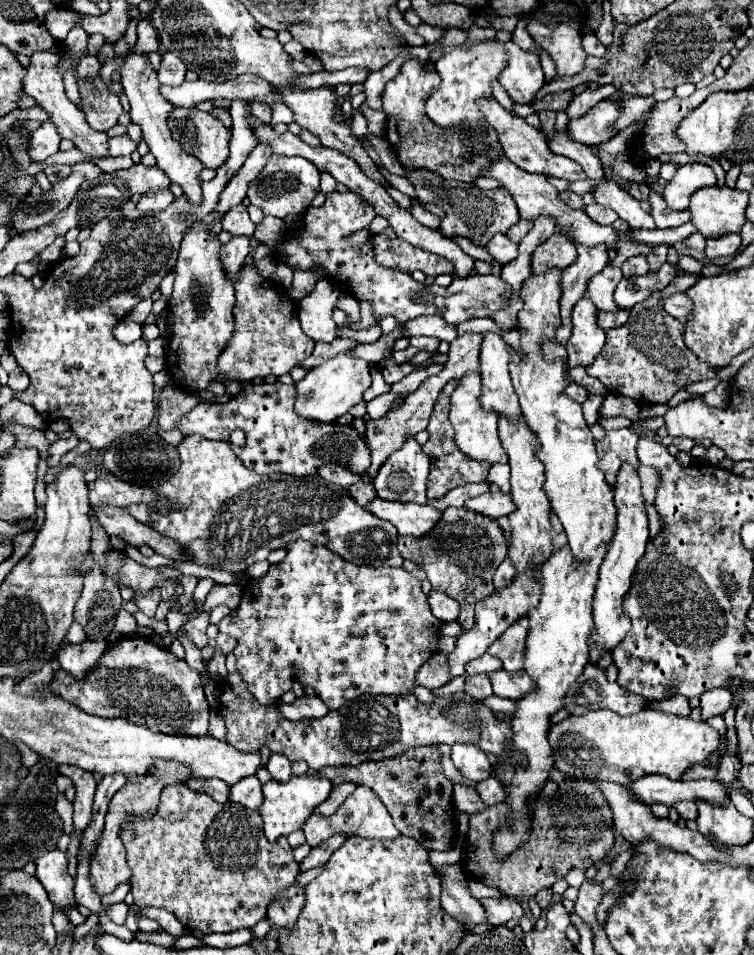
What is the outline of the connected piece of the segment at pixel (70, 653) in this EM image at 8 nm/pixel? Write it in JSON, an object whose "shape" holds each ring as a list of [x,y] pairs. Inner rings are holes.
{"shape":[[[107,636],[85,638],[85,642],[81,644],[63,644],[57,652],[57,660],[61,668],[65,668],[77,678],[83,678],[103,656],[105,648],[107,648]]]}

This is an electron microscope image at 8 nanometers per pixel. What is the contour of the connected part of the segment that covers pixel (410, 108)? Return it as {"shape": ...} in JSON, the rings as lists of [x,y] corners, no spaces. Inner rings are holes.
{"shape":[[[409,60],[405,62],[403,66],[403,72],[391,80],[387,86],[385,86],[385,92],[383,92],[383,110],[387,114],[387,130],[385,130],[385,138],[389,140],[389,144],[393,146],[399,162],[403,168],[409,168],[409,170],[429,170],[429,172],[437,172],[441,178],[445,180],[461,180],[461,182],[475,182],[477,178],[481,178],[485,174],[485,168],[491,164],[489,158],[499,158],[499,156],[505,156],[505,152],[501,150],[501,142],[497,140],[497,136],[493,132],[477,132],[479,128],[475,128],[475,132],[467,132],[465,126],[451,126],[451,128],[441,128],[437,124],[433,124],[429,118],[427,118],[427,112],[425,112],[425,102],[427,98],[431,96],[431,92],[435,92],[435,88],[439,88],[441,84],[441,78],[437,72],[427,72],[423,68],[423,64],[415,62],[415,60]]]}

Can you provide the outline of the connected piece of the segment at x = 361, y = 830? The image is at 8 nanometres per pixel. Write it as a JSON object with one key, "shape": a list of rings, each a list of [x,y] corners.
{"shape":[[[355,788],[355,792],[337,808],[333,816],[315,816],[311,814],[303,826],[305,838],[309,846],[317,846],[323,840],[327,840],[333,834],[345,834],[345,836],[361,836],[361,838],[379,838],[379,840],[393,840],[399,836],[399,830],[395,828],[391,814],[387,808],[381,804],[381,800],[371,794],[369,788]]]}

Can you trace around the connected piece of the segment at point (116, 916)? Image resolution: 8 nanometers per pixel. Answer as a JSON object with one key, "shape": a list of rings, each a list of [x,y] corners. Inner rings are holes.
{"shape":[[[120,902],[110,905],[106,910],[106,915],[117,925],[124,925],[128,915],[128,905]]]}

